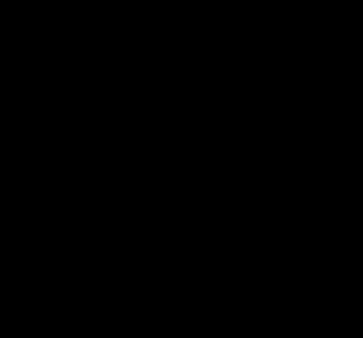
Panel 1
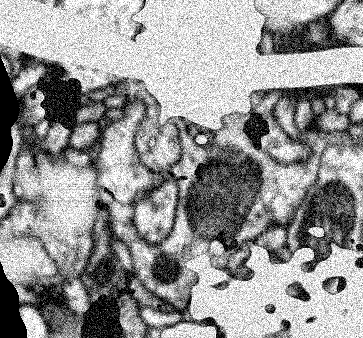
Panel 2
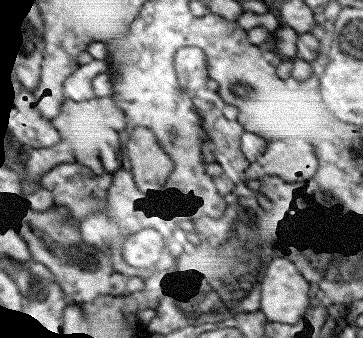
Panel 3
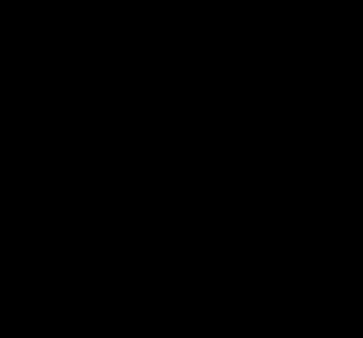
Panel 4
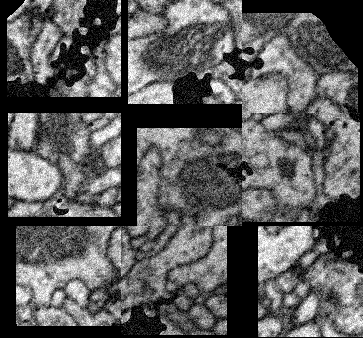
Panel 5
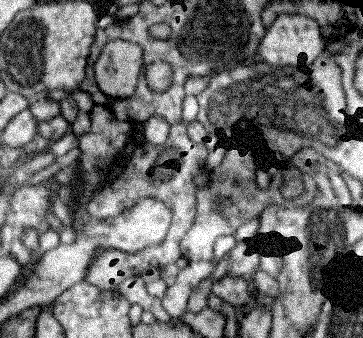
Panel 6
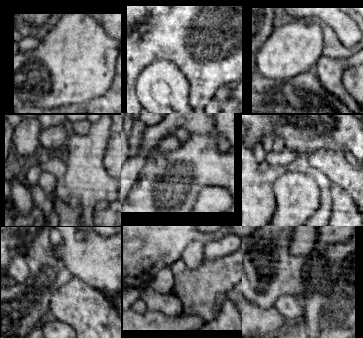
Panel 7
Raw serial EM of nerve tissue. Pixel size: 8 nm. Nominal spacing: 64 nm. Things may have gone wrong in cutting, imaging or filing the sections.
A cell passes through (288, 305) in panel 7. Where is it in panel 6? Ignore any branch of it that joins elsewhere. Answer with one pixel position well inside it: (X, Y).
(268, 286)

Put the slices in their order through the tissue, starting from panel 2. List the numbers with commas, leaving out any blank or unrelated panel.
2, 5, 7, 3, 6

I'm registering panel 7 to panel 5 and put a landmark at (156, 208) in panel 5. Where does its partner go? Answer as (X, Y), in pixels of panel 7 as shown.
(187, 122)

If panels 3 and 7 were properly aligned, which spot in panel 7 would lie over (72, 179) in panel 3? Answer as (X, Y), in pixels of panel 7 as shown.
(249, 280)

